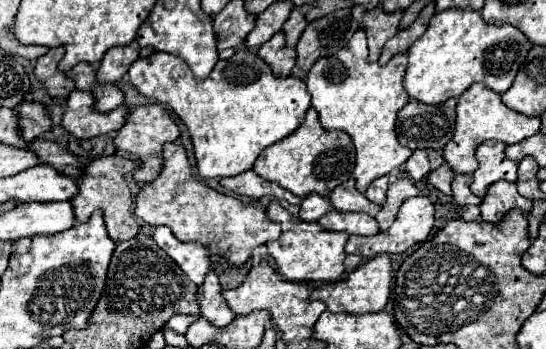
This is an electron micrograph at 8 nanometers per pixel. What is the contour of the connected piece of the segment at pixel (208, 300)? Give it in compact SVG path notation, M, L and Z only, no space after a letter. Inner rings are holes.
M211 269L205 277L205 283L199 287L199 305L201 305L201 315L209 319L217 327L225 327L235 319L235 313L225 305L225 299L221 295L221 285L217 273Z

